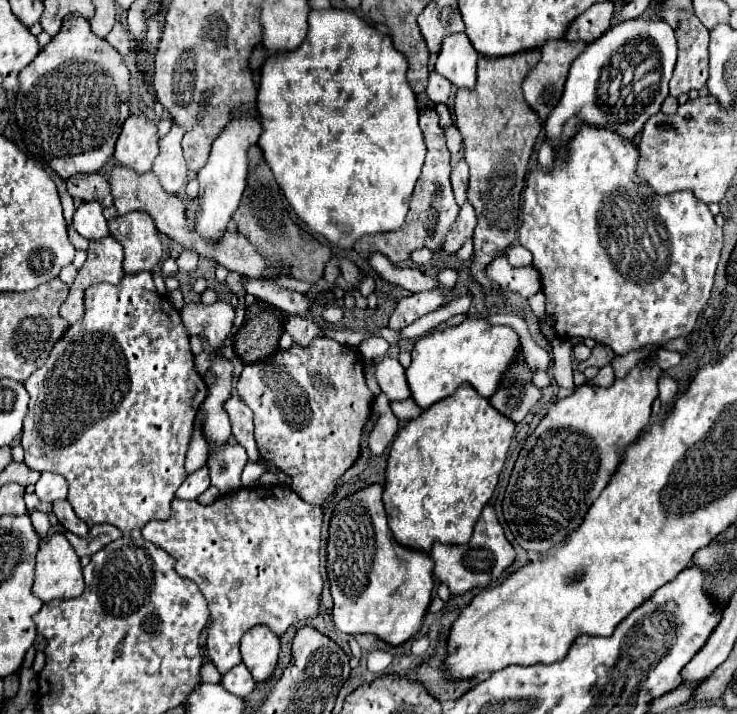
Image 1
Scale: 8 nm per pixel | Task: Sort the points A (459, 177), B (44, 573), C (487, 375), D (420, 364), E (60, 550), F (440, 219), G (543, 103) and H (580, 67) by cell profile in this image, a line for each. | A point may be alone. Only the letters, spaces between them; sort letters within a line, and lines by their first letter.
A
B E
C D
F
G
H

